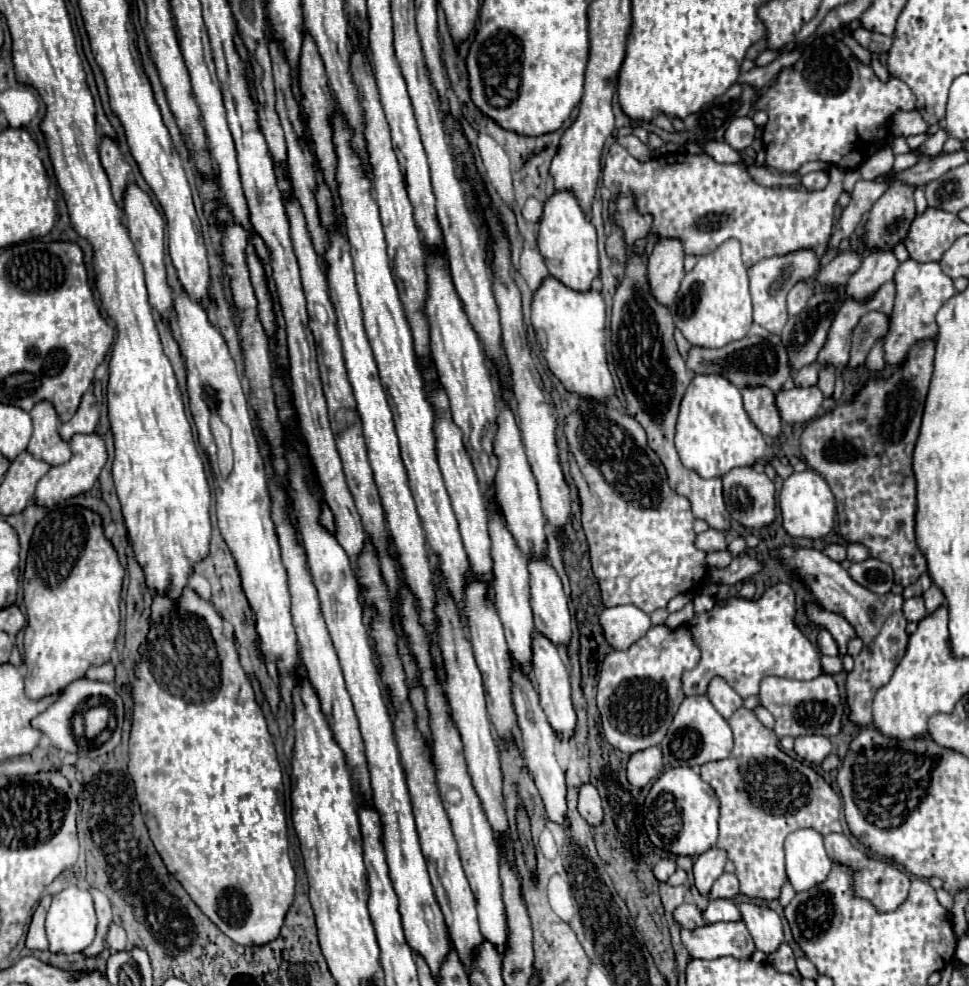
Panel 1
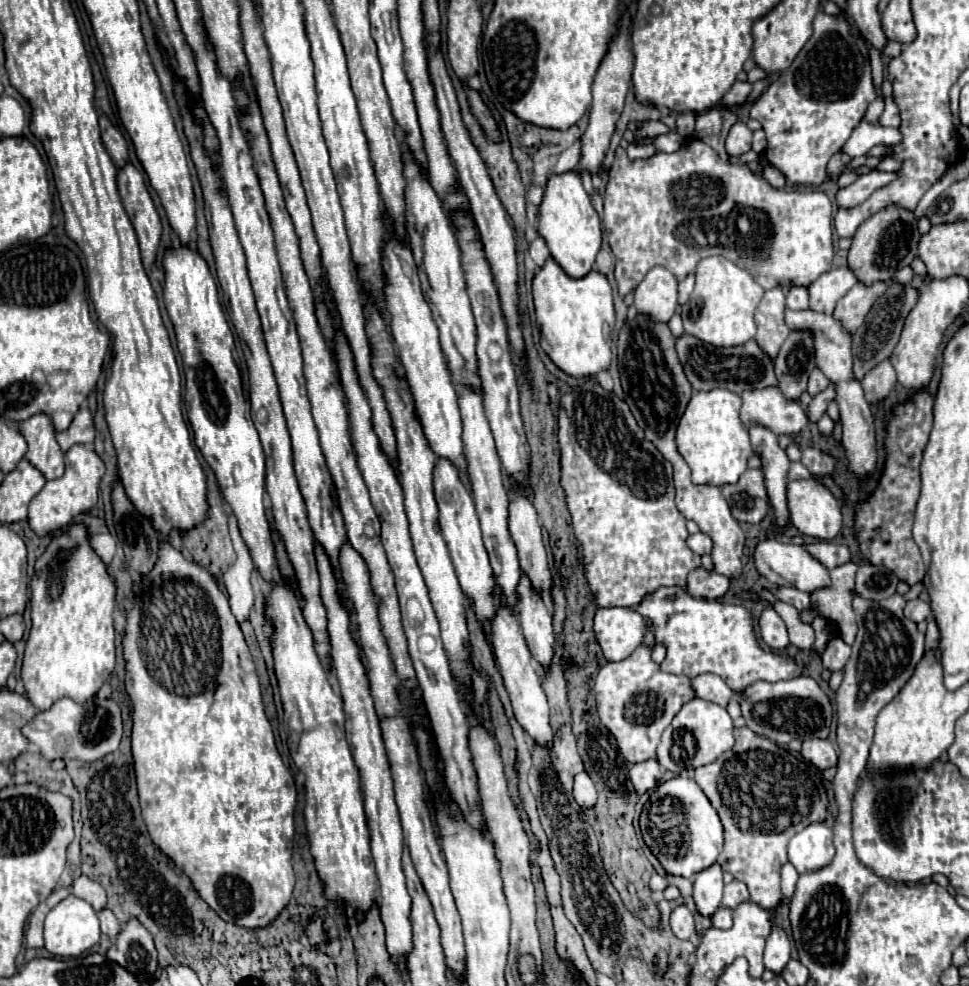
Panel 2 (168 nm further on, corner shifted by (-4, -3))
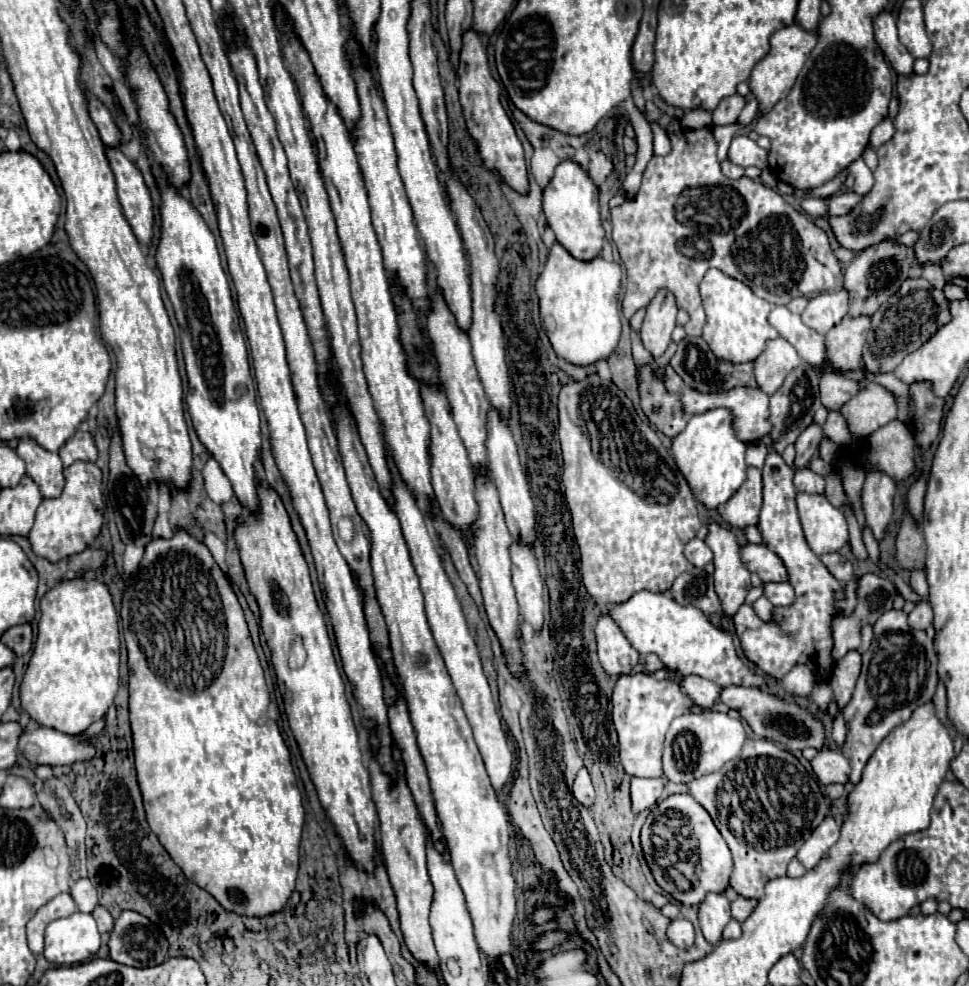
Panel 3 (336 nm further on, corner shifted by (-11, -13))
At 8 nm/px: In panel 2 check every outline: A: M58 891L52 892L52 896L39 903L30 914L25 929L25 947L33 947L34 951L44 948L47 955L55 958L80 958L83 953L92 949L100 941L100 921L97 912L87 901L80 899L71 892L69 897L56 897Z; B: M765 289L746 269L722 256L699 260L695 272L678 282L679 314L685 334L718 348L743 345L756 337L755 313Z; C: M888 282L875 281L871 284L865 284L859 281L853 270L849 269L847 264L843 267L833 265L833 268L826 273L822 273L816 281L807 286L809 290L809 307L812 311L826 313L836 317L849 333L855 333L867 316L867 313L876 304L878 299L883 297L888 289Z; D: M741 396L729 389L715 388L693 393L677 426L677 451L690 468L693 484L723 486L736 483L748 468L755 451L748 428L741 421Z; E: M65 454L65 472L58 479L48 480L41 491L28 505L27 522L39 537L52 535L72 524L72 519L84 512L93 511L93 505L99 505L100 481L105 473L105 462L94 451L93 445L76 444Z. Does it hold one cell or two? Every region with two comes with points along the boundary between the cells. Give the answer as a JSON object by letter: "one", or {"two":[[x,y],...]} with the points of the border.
{"A":{"two":[[59,898],[50,908],[43,921],[44,947]]},"B":{"two":[[694,272],[695,280],[692,291],[688,299],[680,305]]},"C":{"two":[[857,279],[836,301],[832,314]]},"D":"one","E":"one"}

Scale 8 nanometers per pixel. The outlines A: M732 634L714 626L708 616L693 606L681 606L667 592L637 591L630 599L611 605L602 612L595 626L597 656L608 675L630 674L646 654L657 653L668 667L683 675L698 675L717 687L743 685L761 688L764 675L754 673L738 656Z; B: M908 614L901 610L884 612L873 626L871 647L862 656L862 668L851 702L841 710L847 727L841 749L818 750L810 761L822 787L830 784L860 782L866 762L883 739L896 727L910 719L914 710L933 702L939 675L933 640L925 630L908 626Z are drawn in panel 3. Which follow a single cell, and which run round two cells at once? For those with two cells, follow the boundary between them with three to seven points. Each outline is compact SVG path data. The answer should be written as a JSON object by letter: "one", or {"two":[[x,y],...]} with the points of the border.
{"A":{"two":[[605,611],[628,642],[642,656]]},"B":{"two":[[840,749],[849,763],[849,780]]}}

